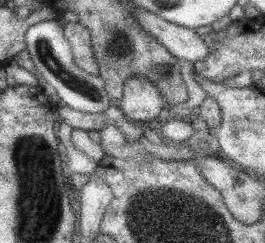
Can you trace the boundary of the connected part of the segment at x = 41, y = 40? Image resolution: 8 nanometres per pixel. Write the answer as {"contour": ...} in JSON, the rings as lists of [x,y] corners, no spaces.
{"contour":[[[43,20],[39,24],[31,25],[25,33],[24,41],[24,50],[34,65],[33,69],[37,70],[42,79],[55,89],[60,103],[83,113],[103,113],[109,107],[110,97],[105,91],[103,78],[85,73],[77,67],[71,46],[63,36],[62,27],[57,21]]]}

